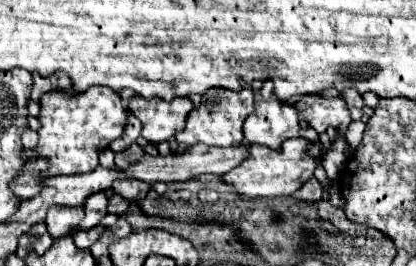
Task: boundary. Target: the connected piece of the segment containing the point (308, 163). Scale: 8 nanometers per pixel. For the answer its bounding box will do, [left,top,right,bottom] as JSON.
[221,138,317,198]

